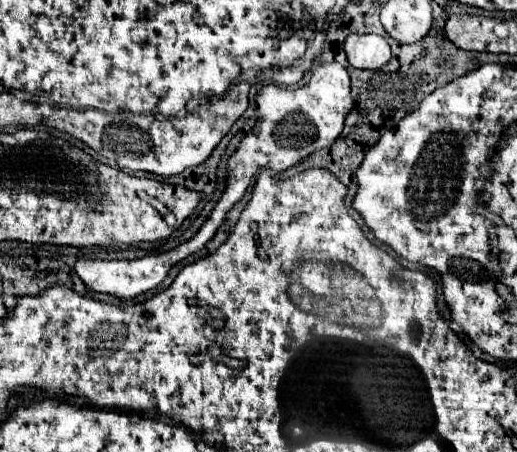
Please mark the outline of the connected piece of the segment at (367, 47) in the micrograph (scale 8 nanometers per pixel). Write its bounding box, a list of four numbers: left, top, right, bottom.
[344,35,390,69]

